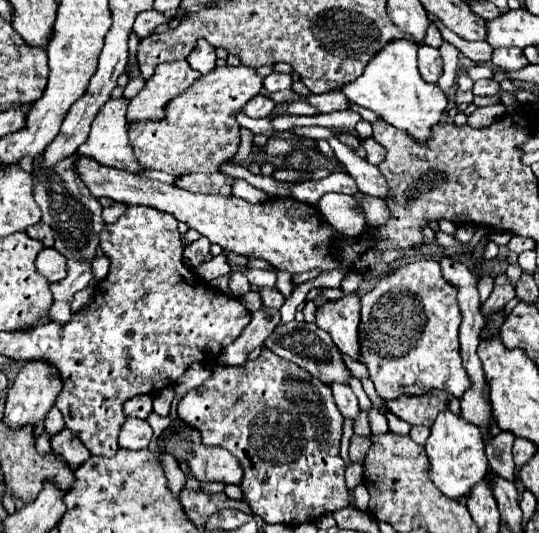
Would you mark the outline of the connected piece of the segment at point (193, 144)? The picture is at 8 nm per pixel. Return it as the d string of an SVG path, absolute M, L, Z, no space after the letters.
M217 66L217 70L203 74L189 90L165 106L163 120L133 122L133 126L129 126L129 140L137 162L147 170L163 170L177 178L189 172L219 172L221 164L231 160L239 148L239 124L235 116L261 88L263 80L247 66Z

